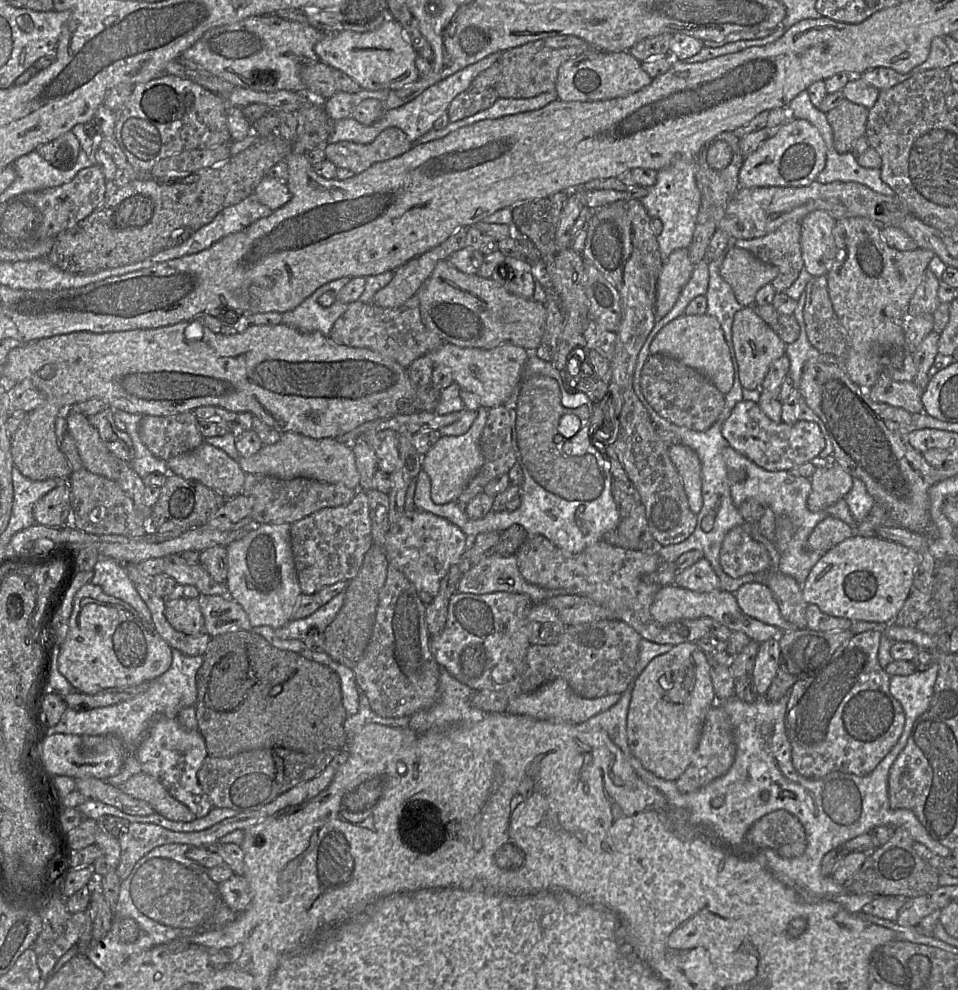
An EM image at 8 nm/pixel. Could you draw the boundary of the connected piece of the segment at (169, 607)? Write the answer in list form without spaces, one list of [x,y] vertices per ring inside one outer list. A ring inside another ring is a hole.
[[[205,596],[198,598],[181,598],[165,604],[165,617],[176,631],[185,635],[196,636],[204,631],[204,619],[201,613],[201,602]]]

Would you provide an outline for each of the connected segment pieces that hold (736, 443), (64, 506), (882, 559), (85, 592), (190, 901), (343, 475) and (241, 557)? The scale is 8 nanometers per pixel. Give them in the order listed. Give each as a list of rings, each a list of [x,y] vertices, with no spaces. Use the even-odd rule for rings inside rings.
[[[738,402],[722,425],[722,434],[733,449],[768,471],[791,471],[806,463],[816,463],[826,446],[815,422],[798,420],[795,424],[772,421],[758,403]]]
[[[68,482],[59,486],[39,499],[33,507],[37,524],[47,527],[61,527],[71,524],[71,488]]]
[[[854,534],[814,565],[802,585],[802,596],[807,604],[817,605],[830,616],[853,622],[891,623],[911,592],[919,563],[920,556],[910,548],[878,536]]]
[[[87,583],[75,594],[69,630],[60,647],[59,672],[79,692],[94,694],[106,689],[135,686],[165,673],[172,663],[171,647],[128,603],[107,595],[100,586]]]
[[[178,843],[158,846],[143,856],[134,865],[130,875],[121,882],[119,898],[115,908],[116,917],[113,917],[110,930],[102,939],[93,942],[84,953],[101,971],[107,973],[122,965],[132,955],[178,938],[221,928],[237,918],[239,913],[234,912],[224,903],[219,892],[219,884],[210,878],[208,870],[187,857],[186,853],[193,847]],[[119,918],[132,918],[137,922],[139,935],[135,942],[124,943],[120,941],[118,935]]]
[[[294,432],[282,433],[280,440],[248,457],[239,456],[237,462],[247,474],[268,475],[280,479],[304,477],[326,483],[340,483],[359,490],[360,473],[356,467],[355,454],[351,446],[335,438],[315,439]]]
[[[260,524],[243,538],[226,546],[227,596],[237,602],[247,614],[252,627],[270,626],[279,629],[292,620],[295,606],[303,594],[300,588],[291,547],[290,525]]]

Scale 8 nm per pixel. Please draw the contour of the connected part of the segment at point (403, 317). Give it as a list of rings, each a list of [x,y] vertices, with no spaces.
[[[417,293],[396,308],[382,308],[360,300],[351,302],[347,305],[343,315],[335,321],[329,336],[338,344],[376,351],[396,361],[404,368],[408,368],[418,357],[445,343],[441,337],[423,324]]]

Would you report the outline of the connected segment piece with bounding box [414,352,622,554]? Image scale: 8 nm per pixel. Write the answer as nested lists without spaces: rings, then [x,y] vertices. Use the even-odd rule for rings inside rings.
[[[531,352],[523,367],[521,378],[518,384],[514,388],[510,397],[504,402],[503,405],[506,407],[506,409],[509,412],[514,412],[516,415],[515,422],[514,422],[514,429],[516,432],[514,432],[514,444],[512,445],[516,454],[517,463],[521,466],[524,474],[524,480],[522,482],[521,492],[520,492],[520,499],[521,499],[520,506],[515,511],[512,512],[490,511],[481,519],[476,519],[476,520],[470,519],[465,513],[464,507],[460,506],[460,504],[458,504],[457,501],[451,501],[446,504],[434,503],[431,498],[431,479],[425,471],[421,470],[416,476],[417,482],[416,482],[416,489],[414,495],[414,503],[416,509],[427,511],[437,516],[443,517],[449,520],[451,523],[458,526],[467,537],[468,547],[469,547],[469,543],[474,542],[478,534],[491,532],[491,531],[501,532],[514,524],[521,525],[527,532],[528,536],[542,535],[546,537],[554,545],[556,545],[558,548],[560,548],[562,551],[568,554],[578,554],[582,552],[585,548],[593,545],[594,543],[600,540],[603,540],[605,534],[616,529],[622,519],[620,517],[620,514],[615,505],[613,495],[612,495],[613,478],[609,469],[609,465],[606,462],[601,451],[592,443],[592,439],[589,434],[590,426],[592,423],[593,406],[588,396],[585,393],[580,391],[571,391],[565,389],[563,380],[559,374],[559,371],[556,369],[554,363],[544,361],[539,357],[537,357],[533,352]]]

